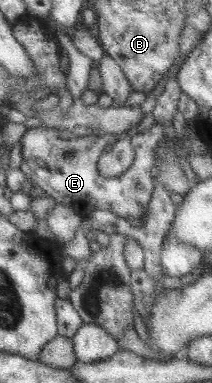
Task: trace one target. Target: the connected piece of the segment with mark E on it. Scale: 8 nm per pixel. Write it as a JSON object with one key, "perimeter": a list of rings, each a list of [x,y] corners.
{"perimeter":[[[32,123],[22,137],[23,169],[30,176],[33,185],[40,186],[47,194],[54,196],[58,204],[68,206],[84,218],[94,210],[110,210],[125,219],[141,218],[147,212],[154,189],[152,170],[156,166],[156,148],[164,134],[165,126],[155,123],[143,133],[133,135],[135,162],[133,161],[133,166],[129,167],[129,174],[107,178],[98,173],[97,163],[105,152],[105,146],[113,146],[119,136],[77,136],[69,130],[63,131]]]}

